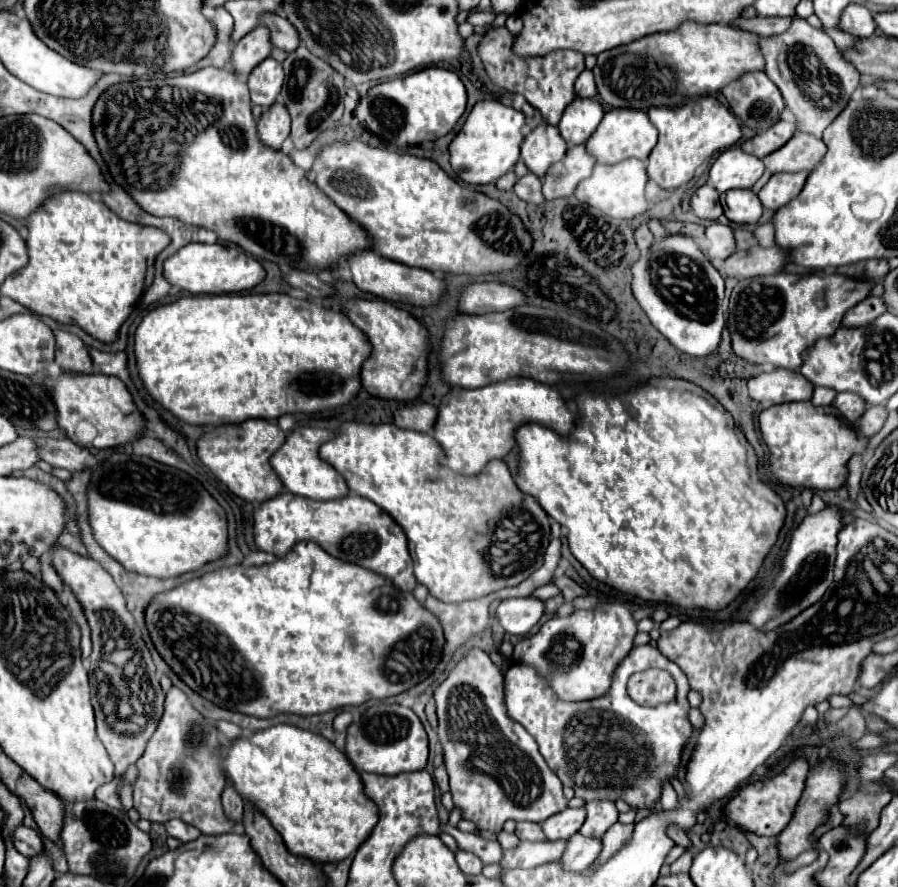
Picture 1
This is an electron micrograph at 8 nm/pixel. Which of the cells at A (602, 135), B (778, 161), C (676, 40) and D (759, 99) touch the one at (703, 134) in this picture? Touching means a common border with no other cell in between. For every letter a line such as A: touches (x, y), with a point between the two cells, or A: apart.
A: touches (657, 138)
B: apart
C: touches (681, 104)
D: touches (735, 115)

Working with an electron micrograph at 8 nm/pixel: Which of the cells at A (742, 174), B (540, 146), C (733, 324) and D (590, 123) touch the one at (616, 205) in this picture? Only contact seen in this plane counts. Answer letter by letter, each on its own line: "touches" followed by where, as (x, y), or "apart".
A: apart
B: apart
C: apart
D: apart

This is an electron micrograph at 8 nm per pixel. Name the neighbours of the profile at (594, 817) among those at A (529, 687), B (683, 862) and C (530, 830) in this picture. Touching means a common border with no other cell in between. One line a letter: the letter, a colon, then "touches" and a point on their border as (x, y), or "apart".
A: touches (601, 799)
B: apart
C: apart

